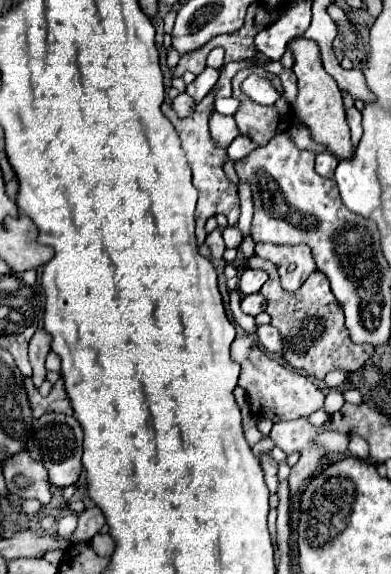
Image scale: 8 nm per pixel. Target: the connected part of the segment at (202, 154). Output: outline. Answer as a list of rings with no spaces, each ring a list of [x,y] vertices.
[[[210,91],[194,109],[194,113],[186,119],[180,119],[172,105],[166,101],[162,105],[162,113],[172,121],[174,129],[178,131],[180,135],[180,141],[182,141],[182,149],[190,161],[190,167],[192,167],[192,173],[194,173],[194,187],[198,189],[198,207],[196,207],[196,237],[198,237],[198,245],[204,243],[202,237],[206,237],[206,231],[204,231],[204,223],[208,217],[212,215],[218,215],[218,213],[224,213],[228,217],[228,225],[234,227],[238,223],[238,217],[240,217],[240,201],[238,201],[238,193],[236,193],[236,187],[230,183],[230,179],[226,177],[224,173],[224,163],[226,163],[226,149],[218,147],[212,137],[210,137],[210,131],[208,131],[208,121],[210,121],[210,113],[214,113],[214,99],[216,95]]]

